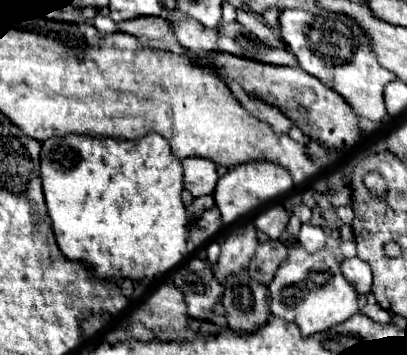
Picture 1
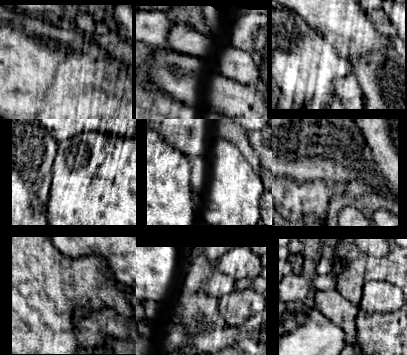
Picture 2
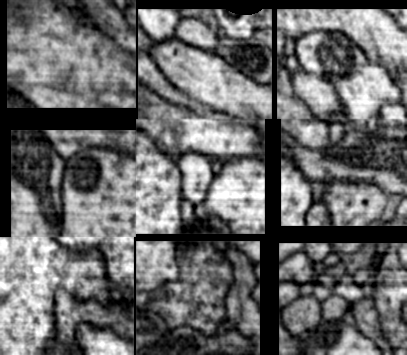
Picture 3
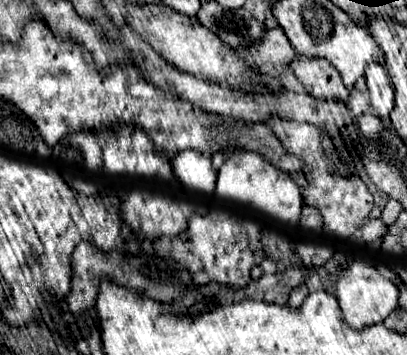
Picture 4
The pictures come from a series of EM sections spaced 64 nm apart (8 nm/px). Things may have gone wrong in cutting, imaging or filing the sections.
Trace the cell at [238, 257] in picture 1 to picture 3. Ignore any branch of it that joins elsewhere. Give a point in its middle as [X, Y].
[285, 292]

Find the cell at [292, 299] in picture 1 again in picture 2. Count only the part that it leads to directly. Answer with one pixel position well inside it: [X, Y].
[301, 339]

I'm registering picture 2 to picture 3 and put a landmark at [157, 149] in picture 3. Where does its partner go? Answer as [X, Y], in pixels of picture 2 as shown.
[161, 141]

